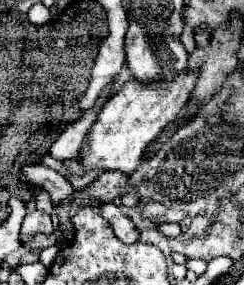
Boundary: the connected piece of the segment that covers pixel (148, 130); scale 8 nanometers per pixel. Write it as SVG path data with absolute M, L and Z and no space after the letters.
M184 69L184 73L176 75L176 81L172 81L172 85L140 85L138 81L128 81L114 97L108 99L108 103L100 109L98 119L88 129L78 155L80 165L86 171L120 169L126 175L132 175L148 143L154 141L156 135L168 123L172 123L186 105L188 95L194 87L194 79L196 71Z

